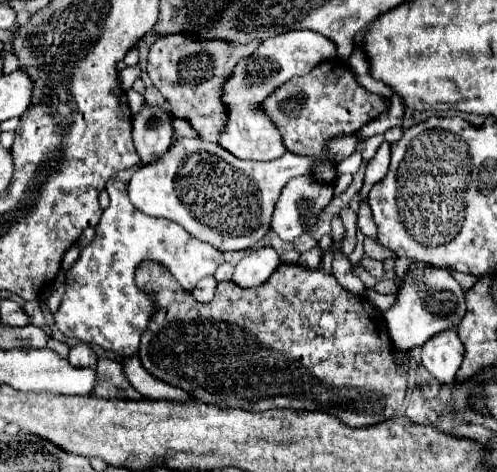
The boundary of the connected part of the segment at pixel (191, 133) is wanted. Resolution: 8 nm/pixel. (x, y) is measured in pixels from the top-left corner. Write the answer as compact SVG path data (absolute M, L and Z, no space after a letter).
M173 119L173 127L177 137L195 137L195 129L183 119Z

